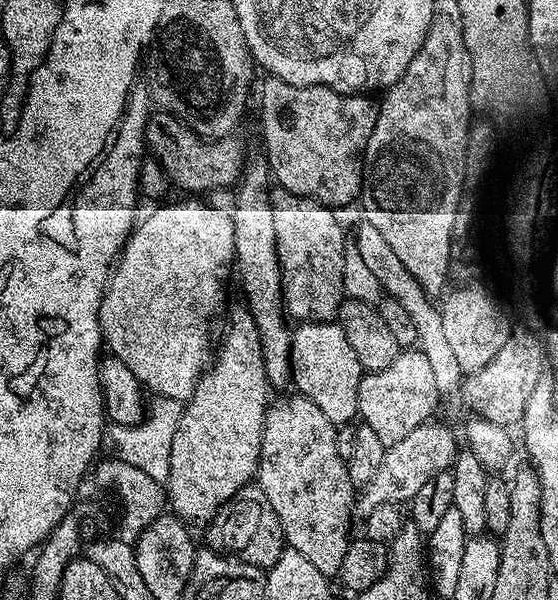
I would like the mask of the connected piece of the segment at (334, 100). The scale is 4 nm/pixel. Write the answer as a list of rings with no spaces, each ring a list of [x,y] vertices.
[[[274,77],[264,78],[263,88],[259,91],[259,119],[263,122],[263,143],[267,146],[265,158],[270,174],[273,176],[280,188],[291,191],[295,195],[304,195],[306,199],[316,199],[319,203],[326,203],[332,209],[340,209],[346,203],[351,203],[360,198],[363,186],[363,150],[367,147],[369,137],[373,133],[373,125],[379,116],[379,109],[376,100],[366,94],[342,95],[339,91],[334,91],[328,87],[298,87],[292,83],[286,83]]]

